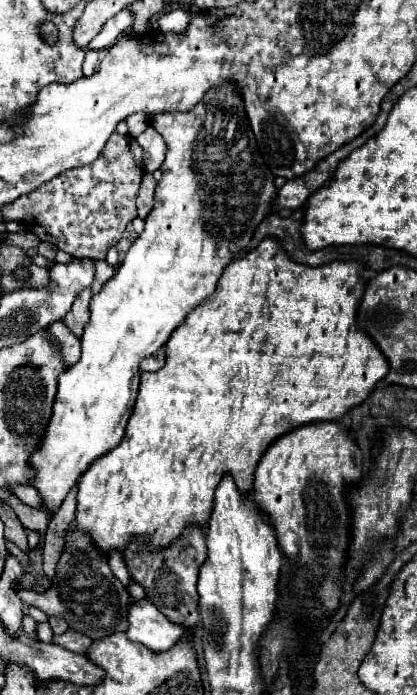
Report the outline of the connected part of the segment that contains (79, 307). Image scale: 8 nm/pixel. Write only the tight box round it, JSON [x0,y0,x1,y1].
[62,288,92,338]

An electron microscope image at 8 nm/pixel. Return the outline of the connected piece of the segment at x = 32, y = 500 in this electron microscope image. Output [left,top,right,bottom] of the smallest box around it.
[12,484,40,508]

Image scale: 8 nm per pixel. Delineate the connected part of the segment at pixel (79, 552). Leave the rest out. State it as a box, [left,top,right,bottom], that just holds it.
[16,532,128,640]

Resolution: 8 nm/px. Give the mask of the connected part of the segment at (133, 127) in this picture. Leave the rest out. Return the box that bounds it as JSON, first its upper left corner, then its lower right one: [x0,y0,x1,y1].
[126,114,148,138]

